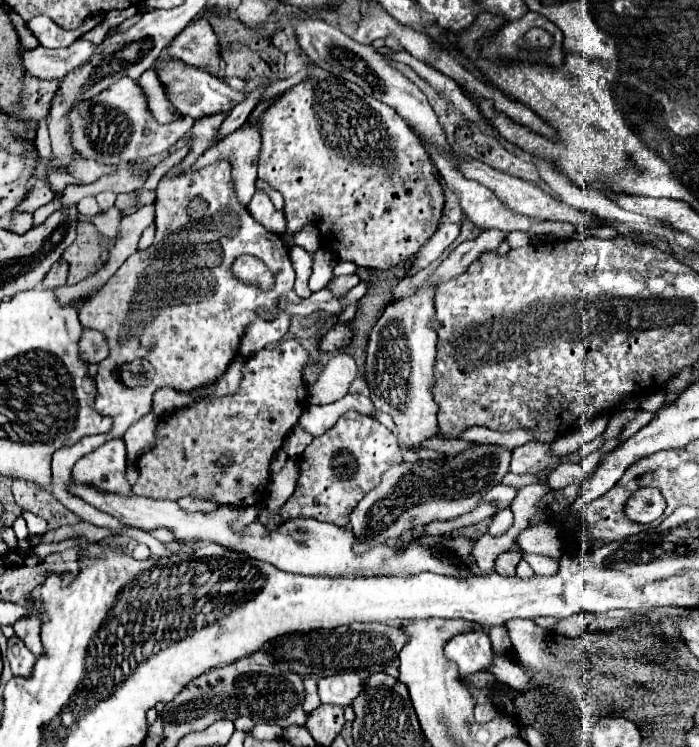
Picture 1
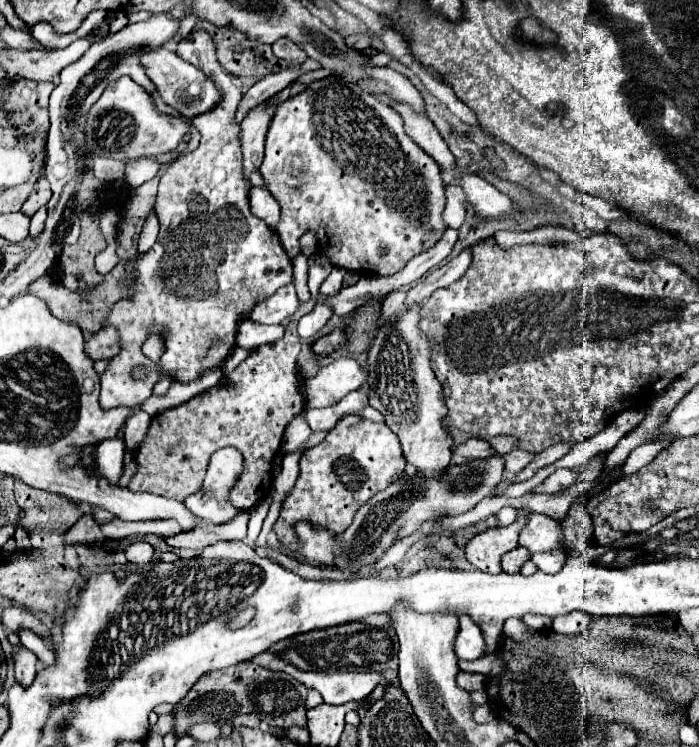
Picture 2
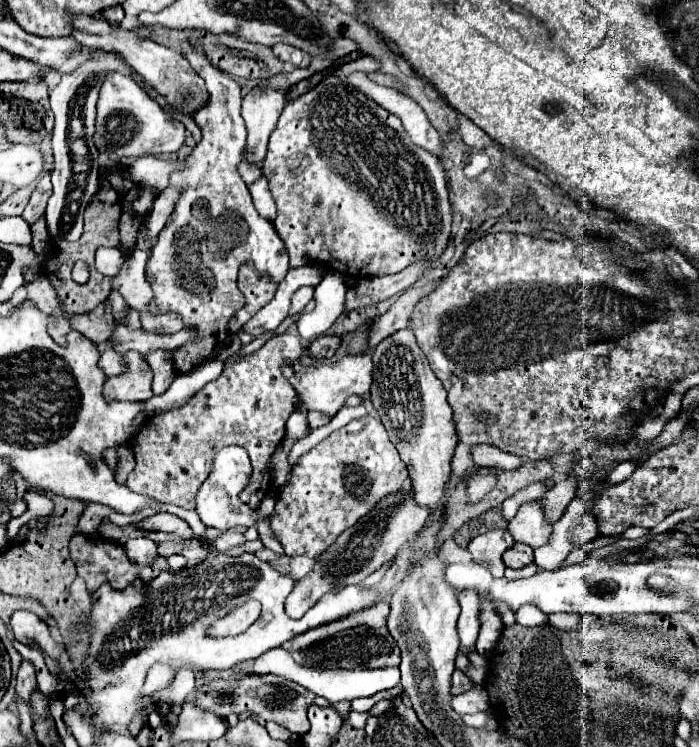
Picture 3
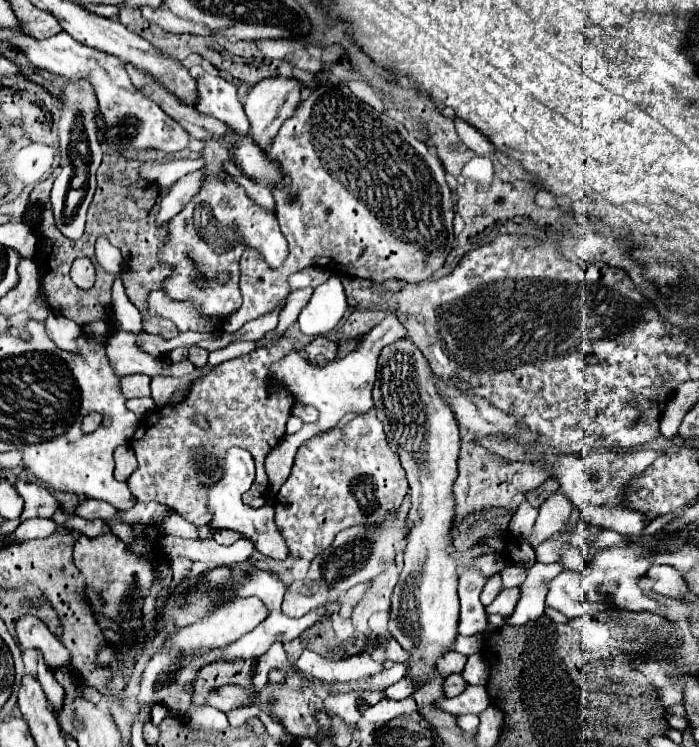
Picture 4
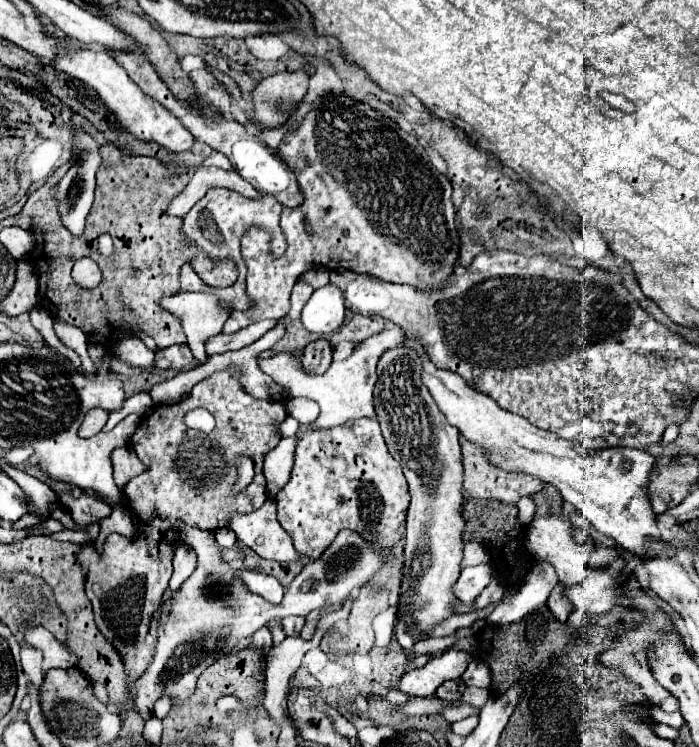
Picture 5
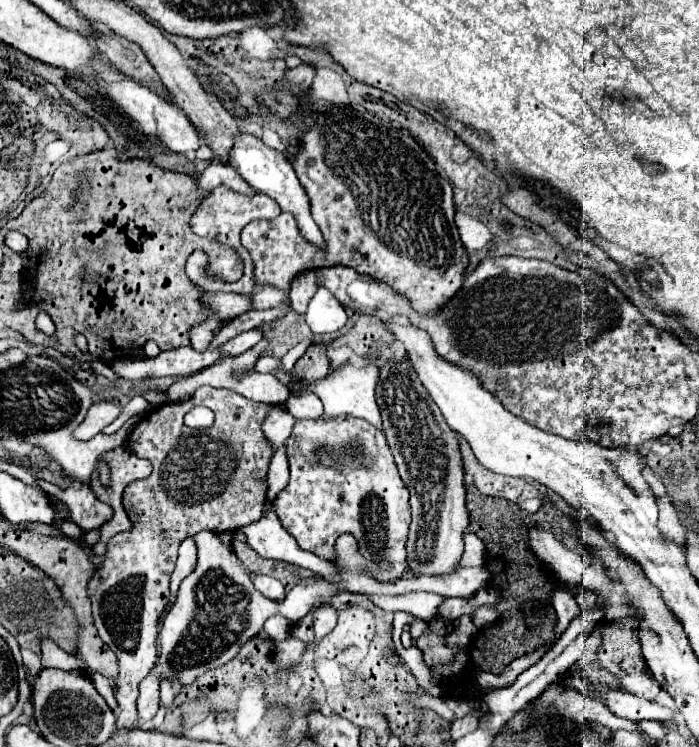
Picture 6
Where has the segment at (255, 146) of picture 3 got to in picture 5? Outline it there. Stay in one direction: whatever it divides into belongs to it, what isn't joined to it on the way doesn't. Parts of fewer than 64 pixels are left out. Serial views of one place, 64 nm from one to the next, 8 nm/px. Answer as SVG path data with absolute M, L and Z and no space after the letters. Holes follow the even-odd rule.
M282 72L262 80L262 84L252 90L254 120L262 124L262 128L284 126L302 102L306 88L306 72Z

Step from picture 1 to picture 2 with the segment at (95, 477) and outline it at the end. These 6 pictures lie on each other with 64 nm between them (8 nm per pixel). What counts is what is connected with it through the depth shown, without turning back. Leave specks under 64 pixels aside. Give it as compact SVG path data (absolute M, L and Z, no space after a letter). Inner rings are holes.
M112 438L104 440L98 444L98 450L94 452L94 462L92 470L106 478L112 486L118 486L118 480L122 476L124 468L124 440L122 438Z

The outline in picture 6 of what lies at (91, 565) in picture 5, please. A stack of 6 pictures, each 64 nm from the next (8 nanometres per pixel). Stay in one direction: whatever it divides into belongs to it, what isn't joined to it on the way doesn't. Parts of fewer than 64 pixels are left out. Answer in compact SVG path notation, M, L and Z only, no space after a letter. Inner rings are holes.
M200 386L194 396L178 404L162 404L148 416L128 436L128 448L138 456L152 462L154 470L144 480L134 480L124 490L124 508L134 524L130 532L120 532L108 542L108 550L102 562L96 564L96 572L88 582L88 596L92 600L94 626L100 638L116 652L120 664L120 676L116 684L116 700L120 706L118 728L138 728L138 682L156 664L156 634L158 618L168 606L170 596L170 576L178 556L178 546L184 538L210 530L210 532L234 532L236 528L258 520L266 502L266 470L272 456L272 444L264 436L262 422L270 414L272 406L248 400L228 388ZM194 406L208 406L216 414L216 424L210 430L192 430L184 426L184 414Z

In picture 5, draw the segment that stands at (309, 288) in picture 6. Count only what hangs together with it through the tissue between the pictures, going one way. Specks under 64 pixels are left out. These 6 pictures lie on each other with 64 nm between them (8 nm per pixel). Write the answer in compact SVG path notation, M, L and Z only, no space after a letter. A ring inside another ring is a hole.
M298 281L295 283L290 295L290 312L286 314L286 320L298 320L300 318L300 312L313 292L314 289L305 282Z

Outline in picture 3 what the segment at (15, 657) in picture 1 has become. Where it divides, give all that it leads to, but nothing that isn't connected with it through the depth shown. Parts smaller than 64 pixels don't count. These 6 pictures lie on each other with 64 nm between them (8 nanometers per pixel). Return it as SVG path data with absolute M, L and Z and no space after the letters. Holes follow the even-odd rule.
M22 660L16 674L16 692L22 696L30 696L32 688L36 688L36 670L30 660Z

